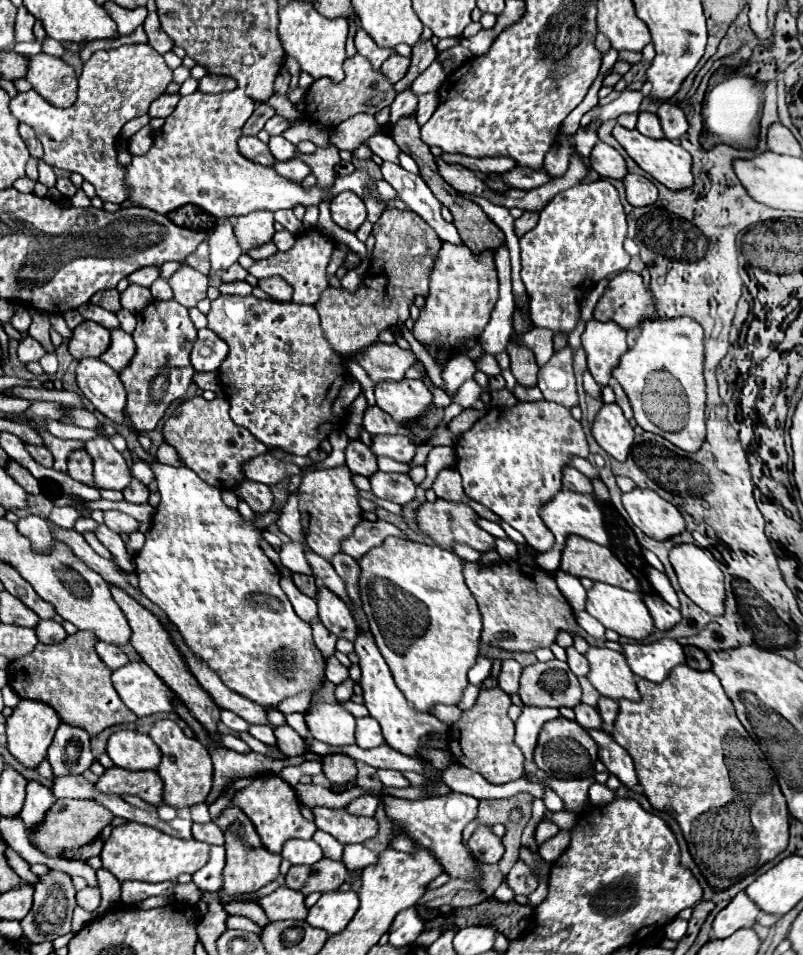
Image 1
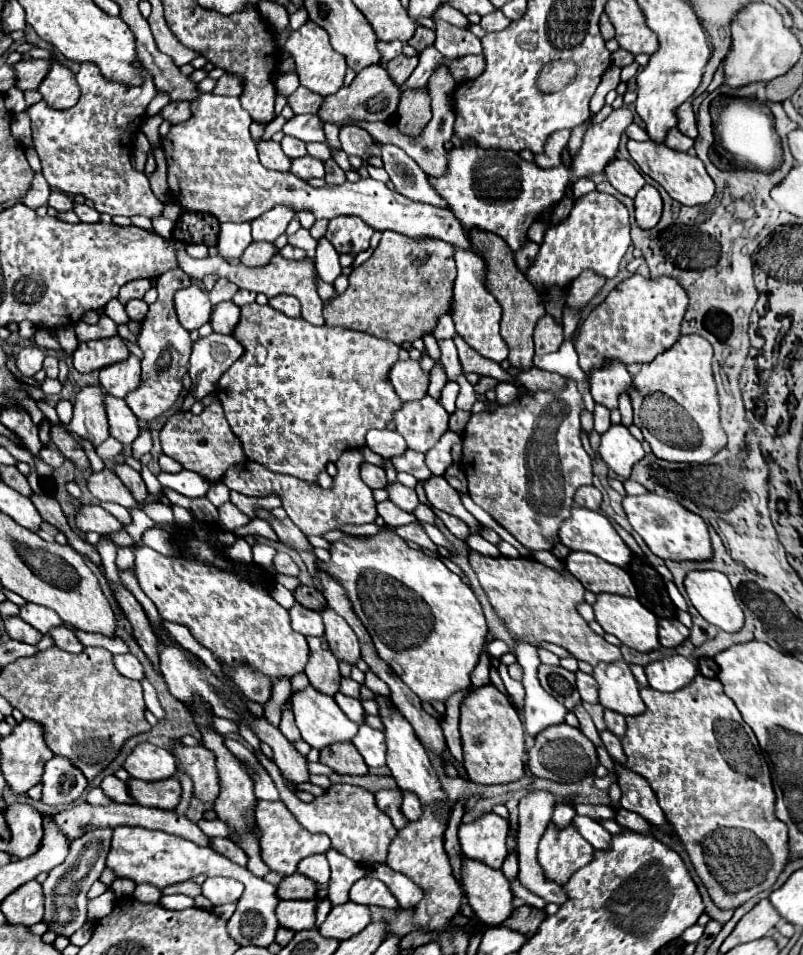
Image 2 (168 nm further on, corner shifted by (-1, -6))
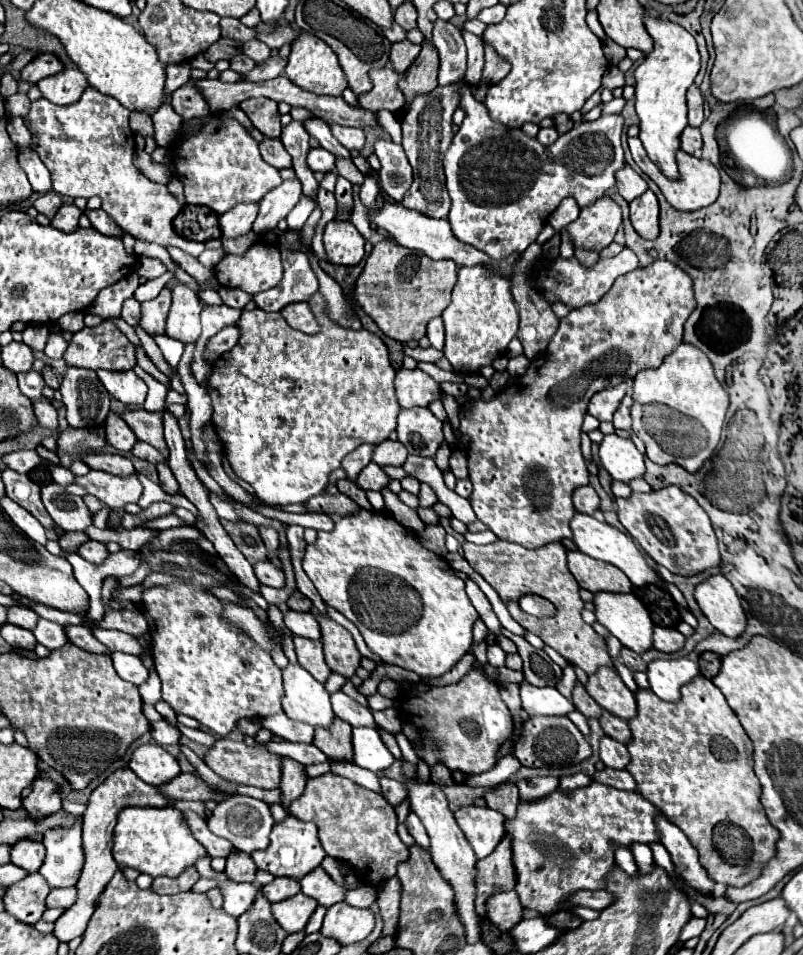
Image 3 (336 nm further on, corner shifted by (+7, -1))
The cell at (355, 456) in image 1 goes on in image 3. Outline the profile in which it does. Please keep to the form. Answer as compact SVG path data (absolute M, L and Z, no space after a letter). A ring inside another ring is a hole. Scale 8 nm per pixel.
M369 464L365 466L359 476L357 476L357 486L363 490L383 490L389 484L389 476L377 466L377 464Z

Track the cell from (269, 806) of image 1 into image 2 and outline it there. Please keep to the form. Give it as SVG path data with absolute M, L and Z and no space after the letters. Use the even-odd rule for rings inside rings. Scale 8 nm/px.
M281 799L279 801L257 801L255 819L257 819L257 827L261 829L261 839L259 839L261 853L263 853L261 857L269 865L271 871L291 875L295 873L297 863L303 857L325 853L331 847L329 837L325 833L309 833L305 827L301 827L301 823L291 815L291 811Z

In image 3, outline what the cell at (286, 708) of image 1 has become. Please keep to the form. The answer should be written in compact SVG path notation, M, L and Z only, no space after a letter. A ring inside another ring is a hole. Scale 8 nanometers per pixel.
M293 638L295 642L295 652L297 652L297 660L299 664L321 684L327 680L327 676L331 674L325 658L323 658L323 646L319 640L307 640L307 638Z

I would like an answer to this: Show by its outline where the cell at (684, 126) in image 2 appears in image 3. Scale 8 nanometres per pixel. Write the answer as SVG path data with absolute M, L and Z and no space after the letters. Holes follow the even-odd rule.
M691 84L687 90L687 106L689 106L689 124L699 128L703 122L703 94L701 88Z

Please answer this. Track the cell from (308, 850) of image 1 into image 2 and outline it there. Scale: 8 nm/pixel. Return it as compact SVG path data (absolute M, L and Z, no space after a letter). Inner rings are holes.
M309 855L305 859L301 859L301 863L297 865L297 871L301 875L307 875L309 879L319 883L319 895L327 897L327 883L329 883L329 865L325 855Z

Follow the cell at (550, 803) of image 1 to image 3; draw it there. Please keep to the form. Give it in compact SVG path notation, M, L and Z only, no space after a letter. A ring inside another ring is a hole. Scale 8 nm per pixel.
M617 850L617 866L627 874L627 876L637 876L637 864L631 852L627 850Z

